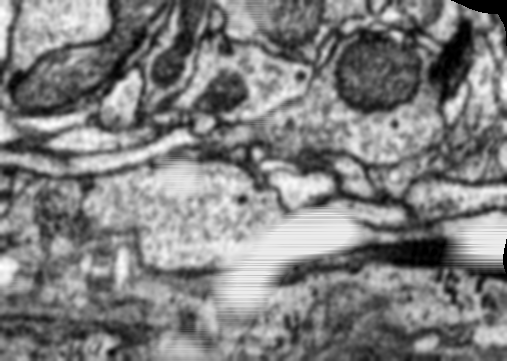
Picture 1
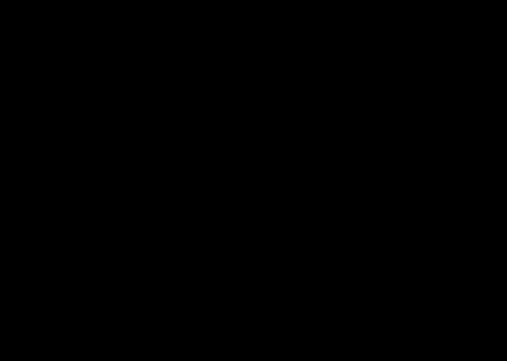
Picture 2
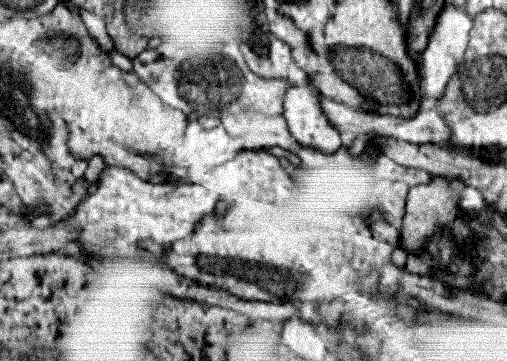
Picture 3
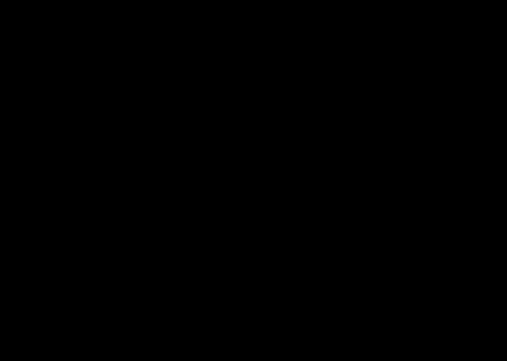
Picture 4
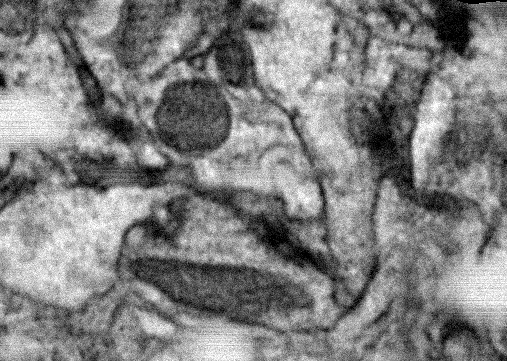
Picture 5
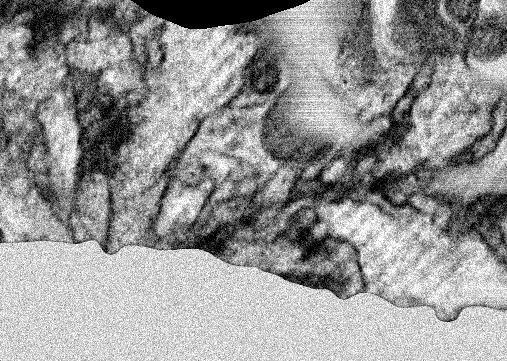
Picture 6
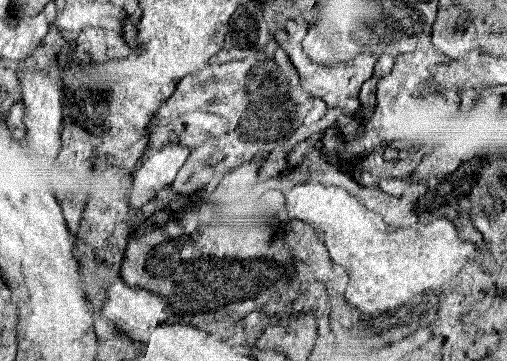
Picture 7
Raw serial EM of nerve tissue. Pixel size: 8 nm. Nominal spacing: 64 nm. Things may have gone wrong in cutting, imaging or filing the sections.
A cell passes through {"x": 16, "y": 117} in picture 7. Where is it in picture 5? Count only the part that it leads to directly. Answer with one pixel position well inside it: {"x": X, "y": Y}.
{"x": 439, "y": 179}

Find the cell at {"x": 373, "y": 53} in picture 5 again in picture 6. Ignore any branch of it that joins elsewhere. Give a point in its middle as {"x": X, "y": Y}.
{"x": 113, "y": 80}

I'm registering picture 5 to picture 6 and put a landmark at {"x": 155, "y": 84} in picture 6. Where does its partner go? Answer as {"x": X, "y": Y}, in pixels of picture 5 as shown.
{"x": 339, "y": 84}

